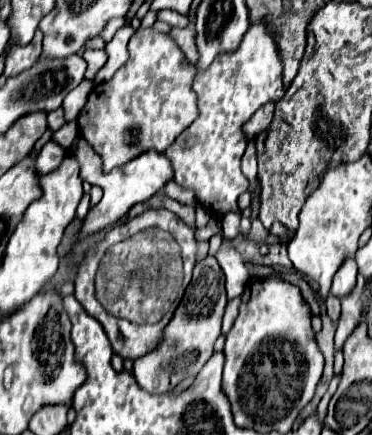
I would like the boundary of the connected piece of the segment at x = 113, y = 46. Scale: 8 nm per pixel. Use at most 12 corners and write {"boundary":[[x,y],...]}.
{"boundary":[[129,24],[107,42],[107,64],[99,70],[97,84],[109,80],[127,58],[127,42],[133,36]]}

